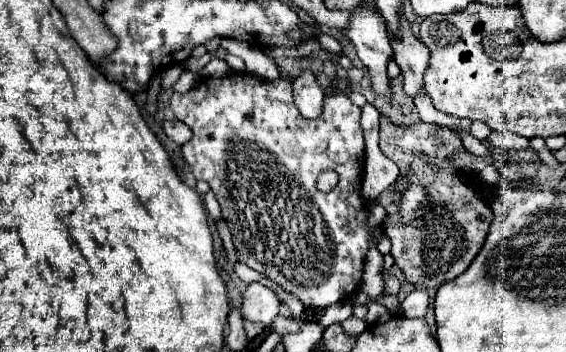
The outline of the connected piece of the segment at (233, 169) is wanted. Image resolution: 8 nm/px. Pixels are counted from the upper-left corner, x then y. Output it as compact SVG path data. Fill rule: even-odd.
M232 73L224 79L212 79L212 77L200 79L200 83L188 93L176 93L174 91L170 97L170 109L182 123L186 123L194 131L192 141L182 147L182 155L184 155L186 163L190 165L194 177L210 183L216 199L222 207L222 215L230 227L230 233L234 237L234 245L236 245L240 263L244 263L250 269L274 279L286 291L298 295L298 299L306 307L310 305L310 307L322 307L324 309L324 307L330 307L338 301L350 299L350 295L354 295L358 285L360 285L364 255L366 255L368 245L370 245L368 213L364 211L364 203L362 203L362 195L360 195L360 185L362 185L362 177L364 177L364 137L362 137L362 127L360 127L360 107L352 105L352 101L346 95L328 95L328 97L324 97L324 113L318 119L304 119L292 101L292 83L290 81L286 81L286 79L262 81L250 73ZM330 169L338 173L340 181L332 191L322 193L316 189L316 179L322 171L330 171Z

